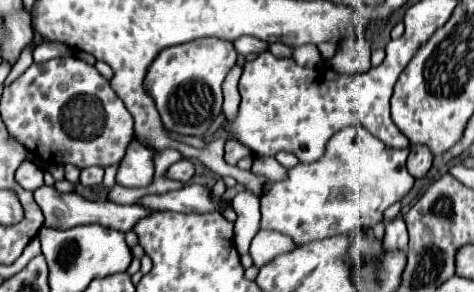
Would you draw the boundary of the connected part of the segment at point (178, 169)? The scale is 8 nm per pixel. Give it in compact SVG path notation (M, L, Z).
M185 158L179 160L179 162L175 162L173 166L169 166L169 170L165 172L167 178L171 178L171 180L179 180L179 182L187 182L193 174L195 174L193 164L191 164L189 160L185 160Z

